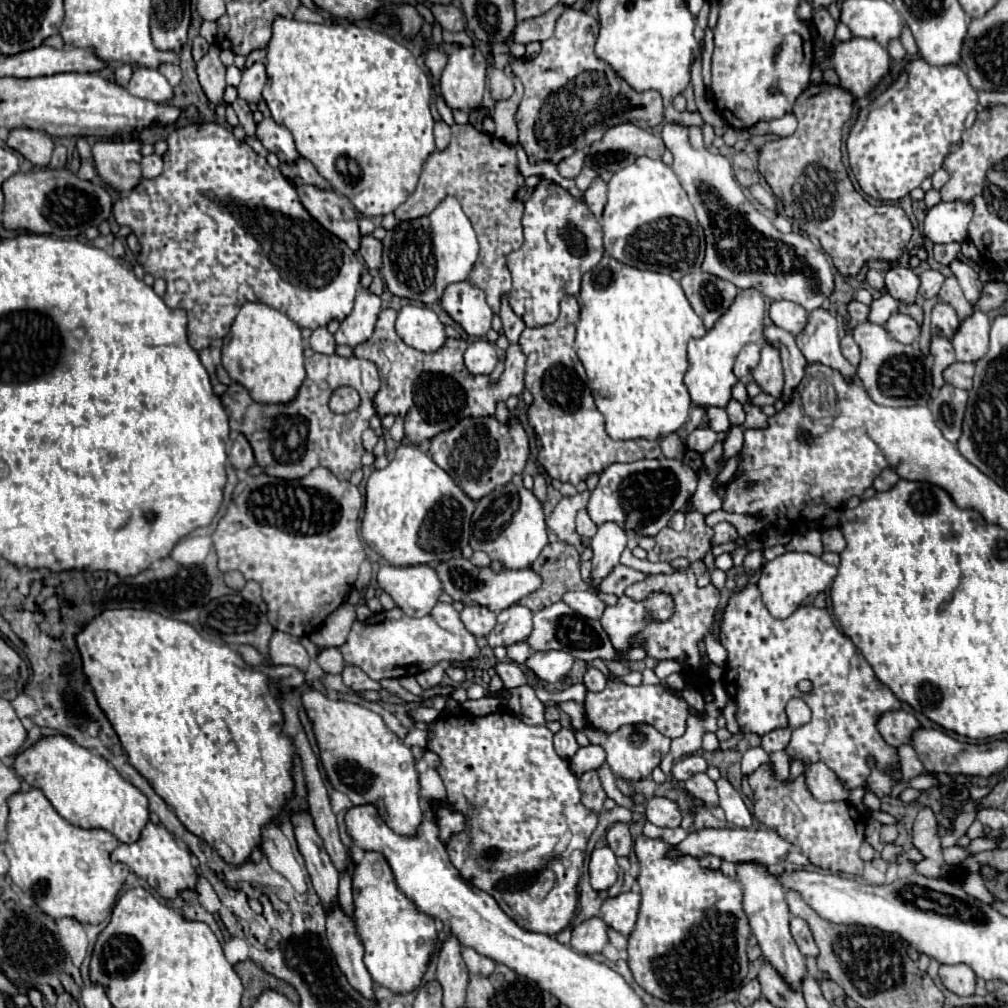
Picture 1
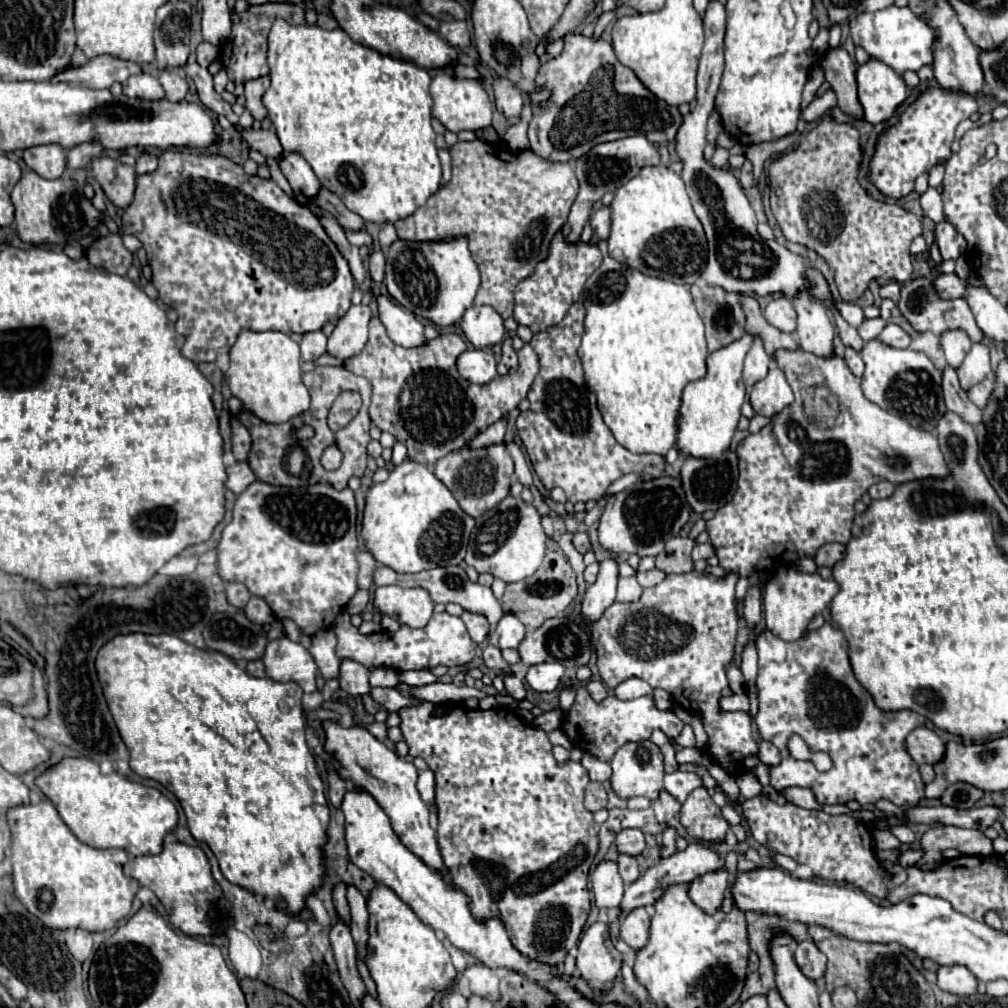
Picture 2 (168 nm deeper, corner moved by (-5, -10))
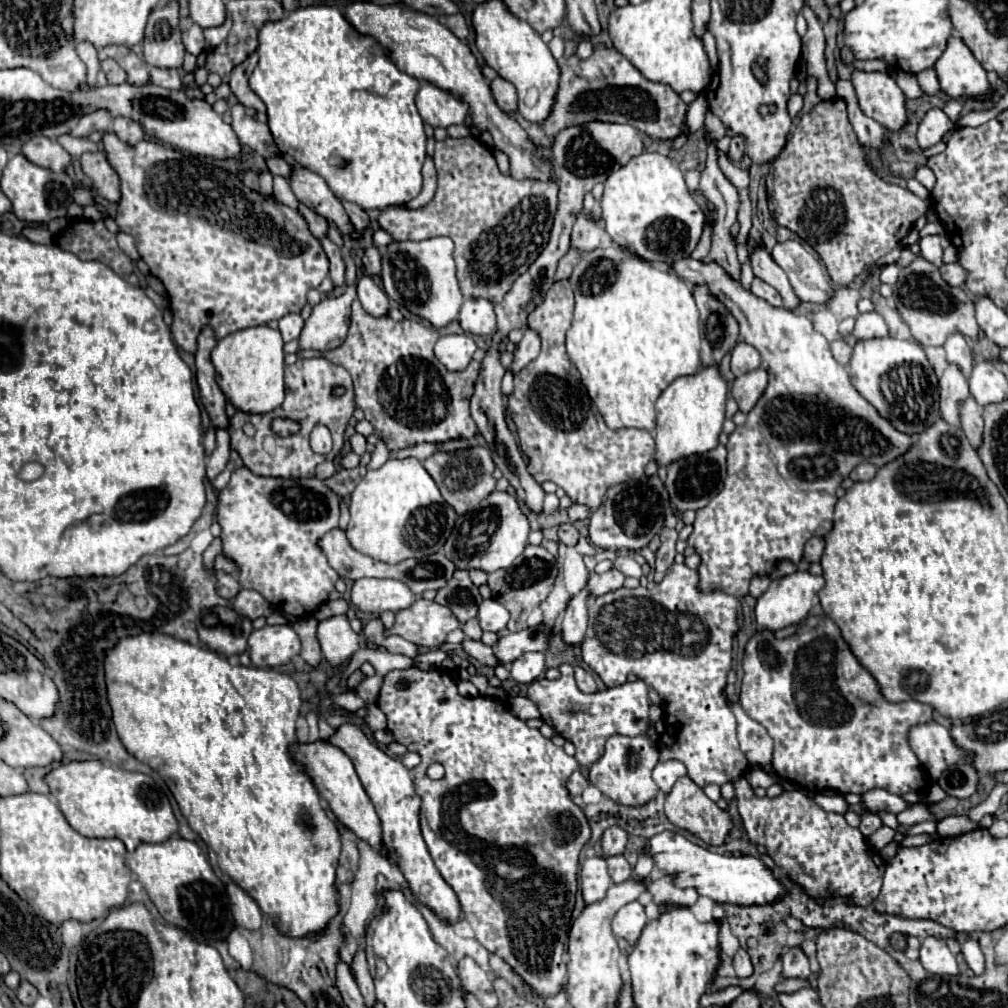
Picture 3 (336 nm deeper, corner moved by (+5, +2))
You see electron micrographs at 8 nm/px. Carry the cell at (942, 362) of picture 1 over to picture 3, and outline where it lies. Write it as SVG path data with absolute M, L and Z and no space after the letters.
M968 397L960 405L960 417L962 417L962 429L964 429L970 445L974 449L980 449L984 421L982 421L982 407L974 401L974 397Z

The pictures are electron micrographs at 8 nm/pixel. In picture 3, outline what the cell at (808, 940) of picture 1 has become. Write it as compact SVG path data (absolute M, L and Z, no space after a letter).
M786 949L782 955L782 975L784 977L800 977L808 979L810 975L810 961L802 949Z

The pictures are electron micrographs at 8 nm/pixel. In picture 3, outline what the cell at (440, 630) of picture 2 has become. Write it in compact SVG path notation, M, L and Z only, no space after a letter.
M418 599L408 609L396 613L396 623L386 631L386 635L400 635L416 645L436 649L444 645L446 635L458 627L460 623L450 609L434 601Z

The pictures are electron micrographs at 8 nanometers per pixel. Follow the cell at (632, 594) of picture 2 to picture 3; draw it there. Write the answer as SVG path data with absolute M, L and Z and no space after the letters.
M610 569L602 575L594 573L590 575L588 579L588 589L590 589L590 597L598 597L598 595L604 595L604 593L610 593L610 591L616 591L624 585L624 575L618 571L618 569Z

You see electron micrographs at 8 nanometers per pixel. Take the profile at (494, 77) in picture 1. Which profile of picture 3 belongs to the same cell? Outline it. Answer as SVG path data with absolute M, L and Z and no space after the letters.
M496 77L492 83L490 83L490 87L492 87L492 93L494 93L494 99L496 99L496 103L498 103L498 107L502 109L502 111L506 111L506 113L514 113L516 111L516 89L514 89L514 85L512 83L508 83L506 79L502 79L502 77Z

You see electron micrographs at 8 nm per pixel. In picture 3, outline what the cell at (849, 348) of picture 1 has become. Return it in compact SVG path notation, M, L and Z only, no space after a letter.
M842 339L832 341L832 343L830 343L830 351L832 351L834 359L836 359L840 365L848 365L850 355L852 355L852 347L848 347Z

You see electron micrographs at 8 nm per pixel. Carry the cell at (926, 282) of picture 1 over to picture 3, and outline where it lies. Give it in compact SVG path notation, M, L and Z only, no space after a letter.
M950 263L950 265L942 265L940 267L940 273L942 273L942 279L948 283L948 285L954 285L954 287L962 287L968 273L966 269L960 265L960 263Z

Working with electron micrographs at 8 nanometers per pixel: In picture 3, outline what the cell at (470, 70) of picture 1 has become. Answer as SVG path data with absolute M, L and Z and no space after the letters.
M424 81L420 87L420 93L416 97L416 107L424 123L428 123L434 129L436 127L446 129L450 125L464 123L468 115L468 107L464 103L460 103L456 97L444 93L442 89L438 89L428 81Z

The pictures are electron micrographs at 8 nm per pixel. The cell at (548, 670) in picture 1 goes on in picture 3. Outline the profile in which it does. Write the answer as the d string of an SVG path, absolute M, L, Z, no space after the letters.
M524 653L518 661L510 665L512 679L516 683L532 683L544 673L544 655L542 653Z

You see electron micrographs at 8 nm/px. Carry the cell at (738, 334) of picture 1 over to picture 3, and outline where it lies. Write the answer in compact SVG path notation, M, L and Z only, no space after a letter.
M718 367L700 369L696 375L678 377L672 381L656 401L656 453L654 461L668 467L670 463L696 453L712 451L718 445L718 435L724 423L724 405L728 395L728 383L720 377Z

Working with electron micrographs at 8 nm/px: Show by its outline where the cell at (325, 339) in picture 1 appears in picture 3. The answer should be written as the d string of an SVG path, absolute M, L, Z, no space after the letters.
M288 313L282 319L278 319L278 329L280 329L282 339L286 343L298 339L298 335L302 331L302 325L304 325L304 319L300 315L296 315L296 313Z

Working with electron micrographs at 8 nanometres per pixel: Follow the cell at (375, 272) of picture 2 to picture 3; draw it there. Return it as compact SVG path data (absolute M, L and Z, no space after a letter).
M374 245L370 249L366 249L362 263L364 263L364 269L366 269L366 273L370 277L380 275L380 253L378 253L378 249Z

